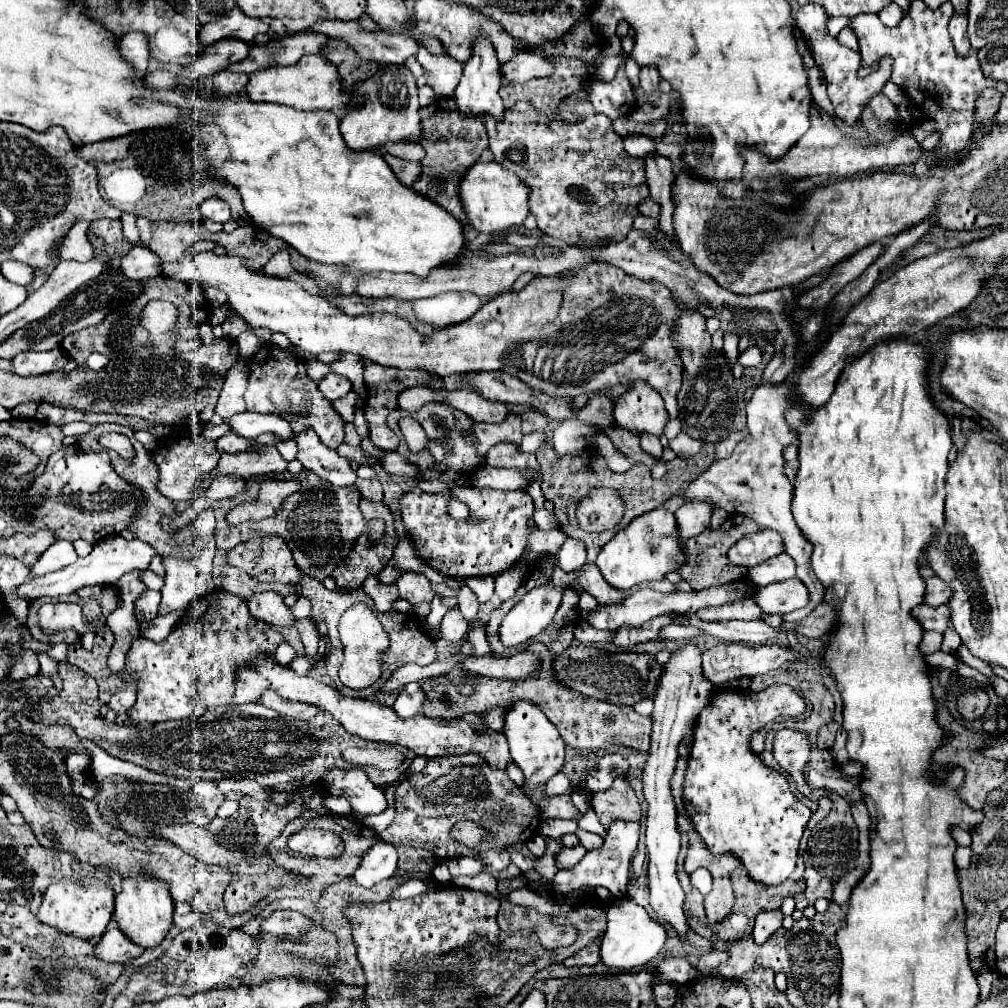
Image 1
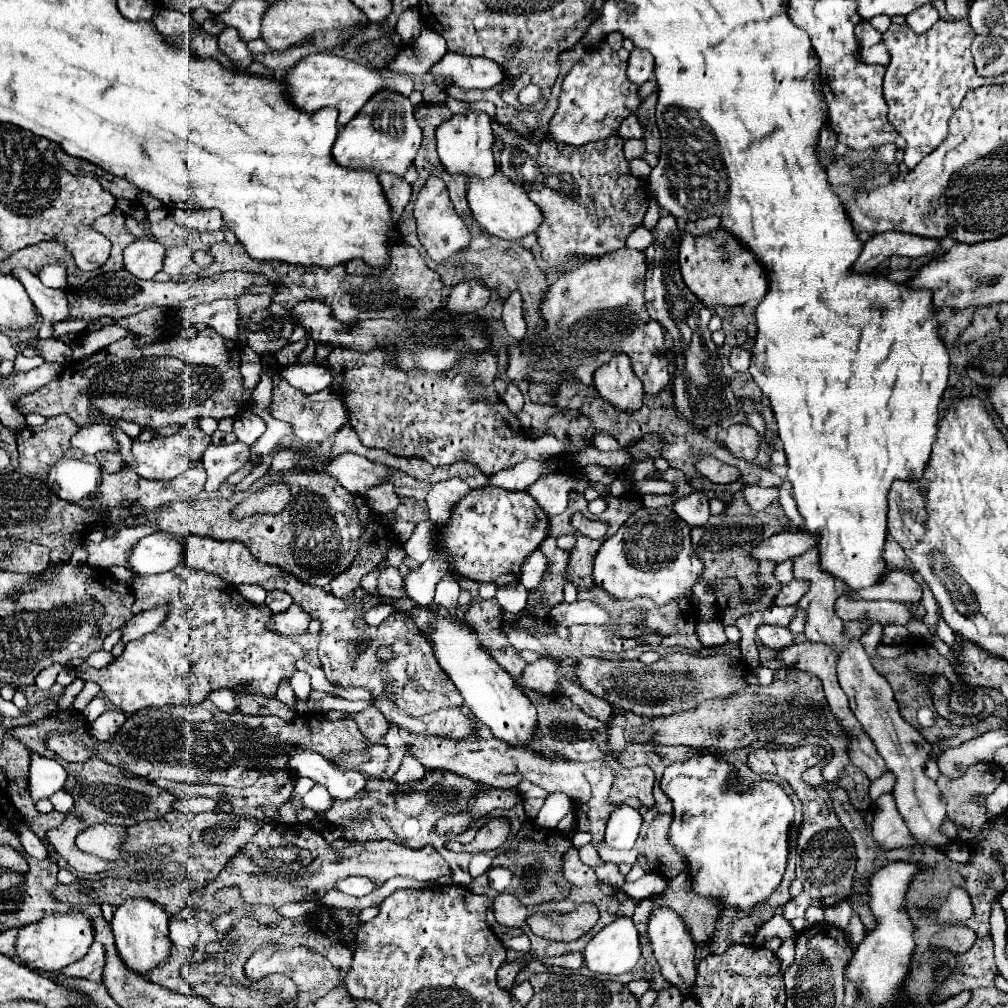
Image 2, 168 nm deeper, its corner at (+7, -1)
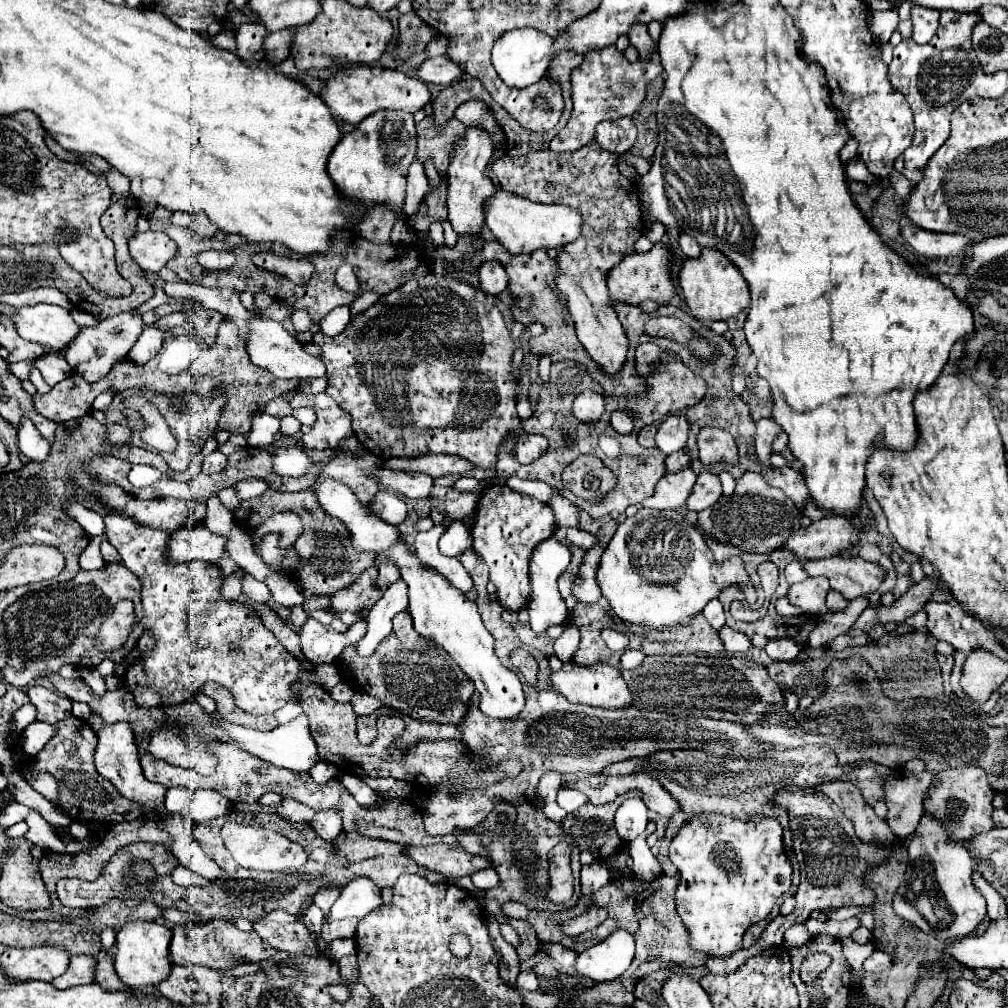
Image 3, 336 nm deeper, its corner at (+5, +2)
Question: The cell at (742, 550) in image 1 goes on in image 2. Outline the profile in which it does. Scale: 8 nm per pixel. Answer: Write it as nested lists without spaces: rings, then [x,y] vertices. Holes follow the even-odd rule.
[[[795,531],[795,533],[779,533],[769,539],[765,539],[759,547],[753,549],[753,557],[763,561],[769,559],[773,563],[781,563],[787,559],[801,557],[809,549],[817,547],[819,539],[817,535],[809,531]]]

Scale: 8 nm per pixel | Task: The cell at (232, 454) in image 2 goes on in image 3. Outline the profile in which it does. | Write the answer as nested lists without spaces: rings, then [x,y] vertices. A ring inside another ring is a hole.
[[[215,450],[215,452],[211,452],[211,454],[205,458],[205,462],[203,462],[203,472],[205,472],[205,474],[215,474],[215,472],[221,472],[225,466],[227,466],[227,456],[225,456],[223,452]]]

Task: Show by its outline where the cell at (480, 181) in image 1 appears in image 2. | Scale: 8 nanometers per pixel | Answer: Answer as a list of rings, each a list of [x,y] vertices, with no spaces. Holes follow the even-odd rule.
[[[497,171],[489,179],[471,179],[467,183],[467,201],[471,207],[473,217],[477,223],[487,229],[489,235],[495,235],[505,241],[517,241],[523,239],[529,233],[535,233],[537,227],[543,223],[543,213],[541,209],[527,197],[527,193],[509,181],[501,171]]]

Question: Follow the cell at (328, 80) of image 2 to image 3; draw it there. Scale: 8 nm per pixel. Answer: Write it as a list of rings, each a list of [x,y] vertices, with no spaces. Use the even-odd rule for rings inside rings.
[[[363,64],[339,68],[329,80],[325,80],[325,86],[319,90],[319,96],[329,106],[335,118],[353,126],[359,124],[359,120],[363,120],[371,112],[377,112],[381,108],[405,110],[413,114],[431,100],[427,84],[421,82],[419,78],[411,78],[399,70],[381,66],[363,66]]]

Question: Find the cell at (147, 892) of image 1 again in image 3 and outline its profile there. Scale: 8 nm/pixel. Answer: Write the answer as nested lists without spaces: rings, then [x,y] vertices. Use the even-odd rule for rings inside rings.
[[[127,920],[123,928],[117,930],[115,940],[115,972],[117,976],[133,988],[159,984],[165,980],[171,972],[171,960],[169,960],[169,946],[171,946],[171,928],[161,926],[155,920]]]

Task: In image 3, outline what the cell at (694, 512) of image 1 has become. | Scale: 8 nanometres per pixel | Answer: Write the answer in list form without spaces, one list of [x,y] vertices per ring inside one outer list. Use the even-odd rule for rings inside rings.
[[[703,472],[697,476],[697,482],[693,486],[691,496],[685,502],[685,510],[687,512],[701,512],[703,508],[709,508],[711,504],[715,504],[721,498],[721,482],[719,476],[711,474],[711,472]]]

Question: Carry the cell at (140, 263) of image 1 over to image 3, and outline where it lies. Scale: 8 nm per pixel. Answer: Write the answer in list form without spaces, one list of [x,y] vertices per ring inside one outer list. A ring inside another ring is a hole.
[[[145,232],[145,234],[135,234],[129,240],[129,252],[131,258],[145,270],[145,272],[159,272],[175,252],[177,244],[163,232]]]

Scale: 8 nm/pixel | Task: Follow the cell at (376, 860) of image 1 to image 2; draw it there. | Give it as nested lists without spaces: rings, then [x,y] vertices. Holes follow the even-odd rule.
[[[362,876],[345,877],[345,879],[337,881],[337,885],[335,885],[337,891],[347,893],[347,895],[355,895],[355,897],[365,896],[373,891],[374,888],[374,883]]]

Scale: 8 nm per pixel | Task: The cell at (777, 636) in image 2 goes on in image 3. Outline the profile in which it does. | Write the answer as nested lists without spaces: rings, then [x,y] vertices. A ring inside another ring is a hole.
[[[769,640],[765,652],[767,652],[773,660],[791,662],[791,660],[795,660],[795,656],[801,652],[801,648],[795,644],[795,640]]]

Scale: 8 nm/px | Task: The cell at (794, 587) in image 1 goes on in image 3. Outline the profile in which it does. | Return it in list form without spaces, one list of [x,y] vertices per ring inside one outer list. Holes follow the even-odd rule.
[[[809,576],[803,582],[797,582],[789,588],[787,598],[793,606],[803,608],[807,614],[825,614],[827,606],[825,606],[825,596],[829,592],[829,580],[823,576]]]

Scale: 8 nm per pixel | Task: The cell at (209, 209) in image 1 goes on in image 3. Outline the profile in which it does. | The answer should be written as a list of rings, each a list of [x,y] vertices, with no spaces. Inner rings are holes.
[[[173,212],[171,222],[177,226],[183,226],[183,228],[191,228],[191,226],[195,226],[195,216],[185,214],[185,212]]]

